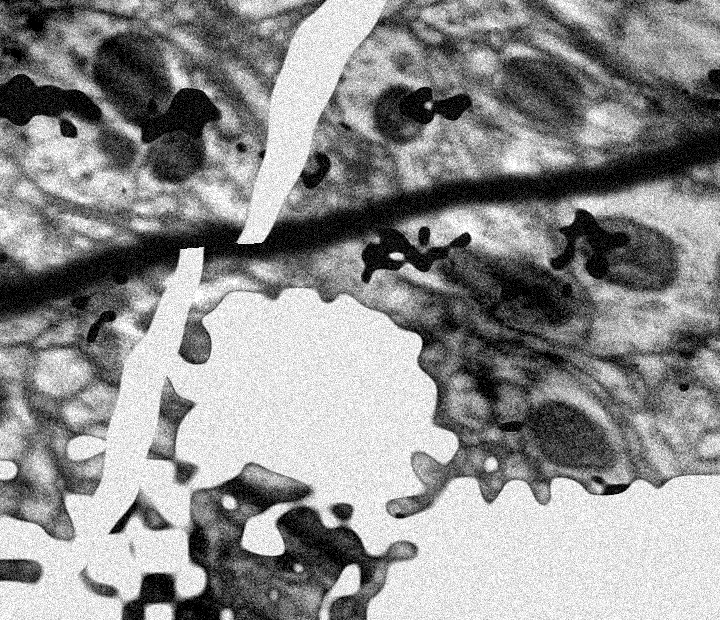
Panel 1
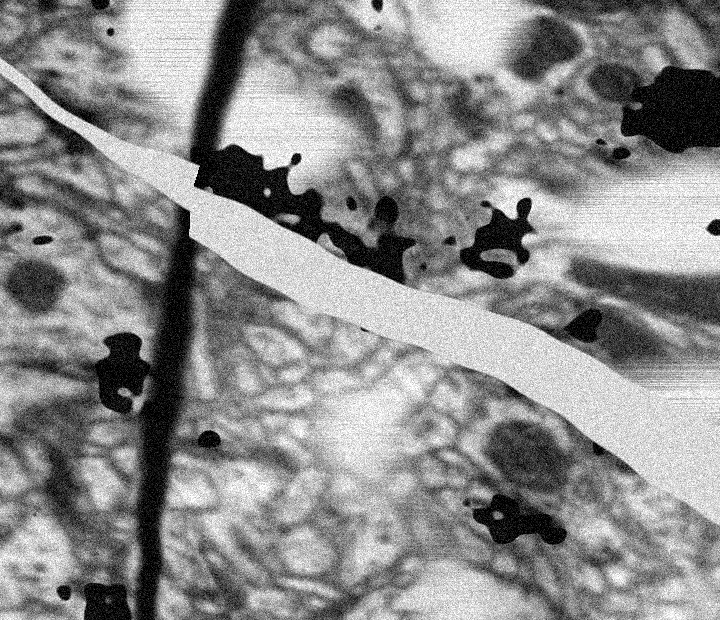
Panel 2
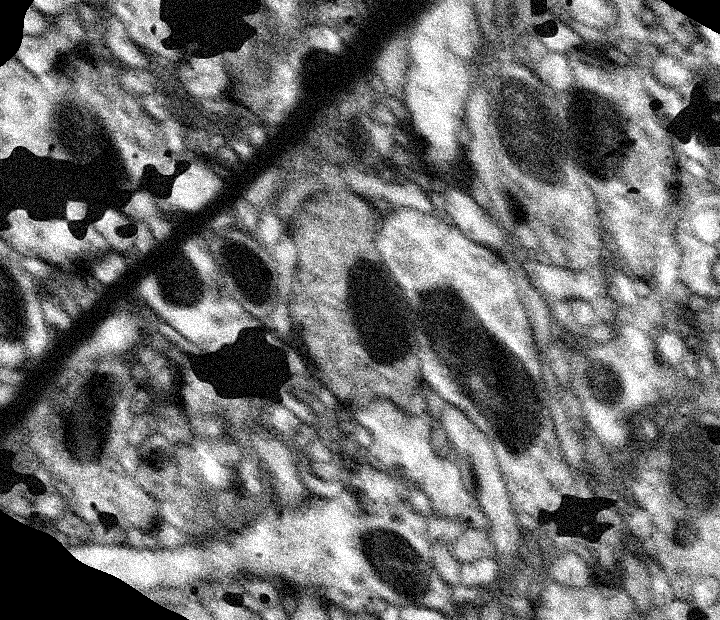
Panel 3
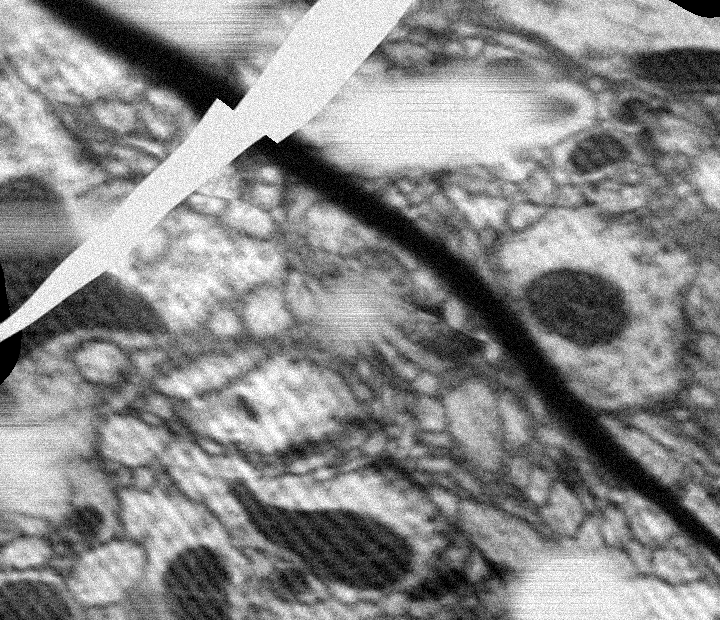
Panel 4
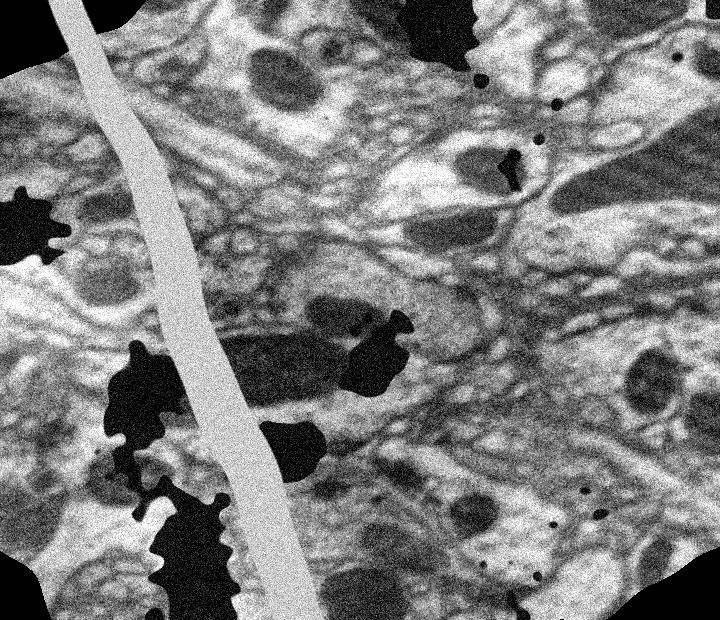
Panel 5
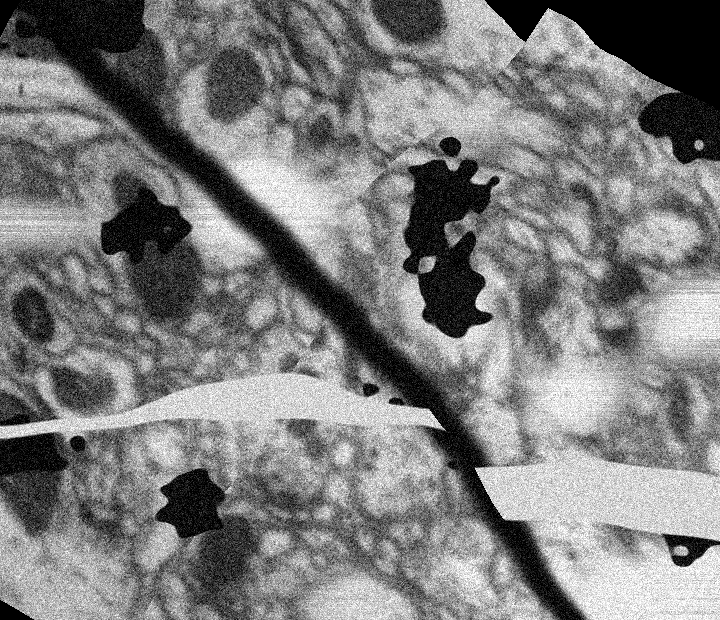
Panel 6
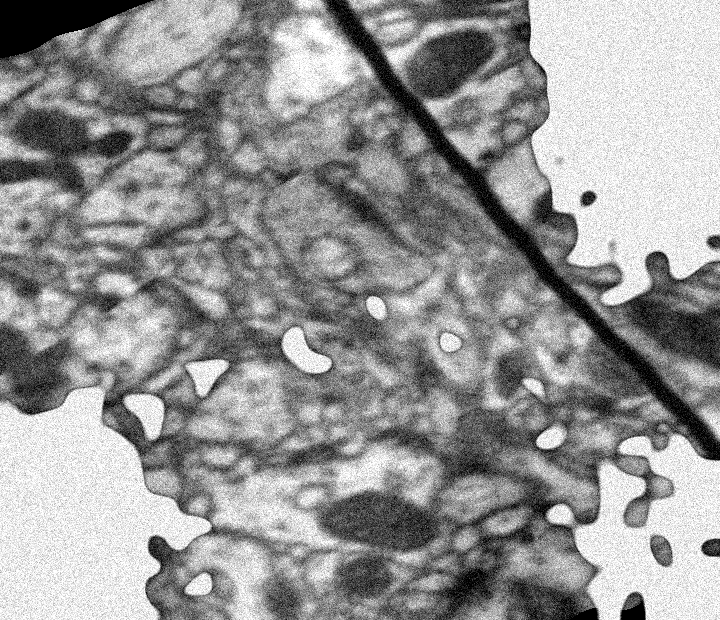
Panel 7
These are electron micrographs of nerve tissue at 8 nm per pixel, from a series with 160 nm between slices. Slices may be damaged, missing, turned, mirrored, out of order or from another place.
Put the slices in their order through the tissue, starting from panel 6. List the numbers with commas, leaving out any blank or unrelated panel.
6, 2, 7, 4, 1, 5, 3

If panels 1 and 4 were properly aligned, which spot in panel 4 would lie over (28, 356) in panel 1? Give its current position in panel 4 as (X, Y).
(95, 419)

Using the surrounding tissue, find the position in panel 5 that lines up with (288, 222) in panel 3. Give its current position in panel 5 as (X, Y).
(470, 296)

